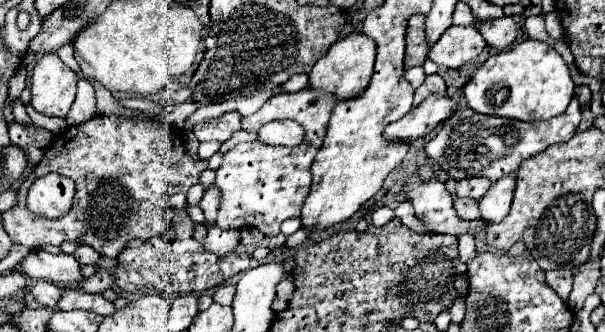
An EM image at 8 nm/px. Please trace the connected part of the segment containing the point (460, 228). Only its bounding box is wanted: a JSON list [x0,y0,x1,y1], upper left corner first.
[404,174,484,234]

